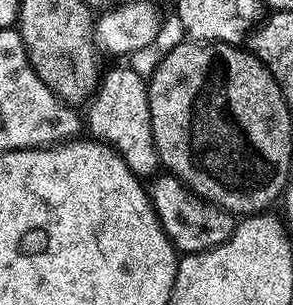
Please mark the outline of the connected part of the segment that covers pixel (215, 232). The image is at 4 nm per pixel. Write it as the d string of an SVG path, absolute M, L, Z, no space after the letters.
M168 173L158 174L150 183L153 184L148 184L147 194L150 203L153 204L153 211L157 214L161 228L165 230L178 252L206 251L223 245L223 241L231 237L235 226L235 216L231 212L216 207L214 203L209 203L206 199L201 199L180 179Z

